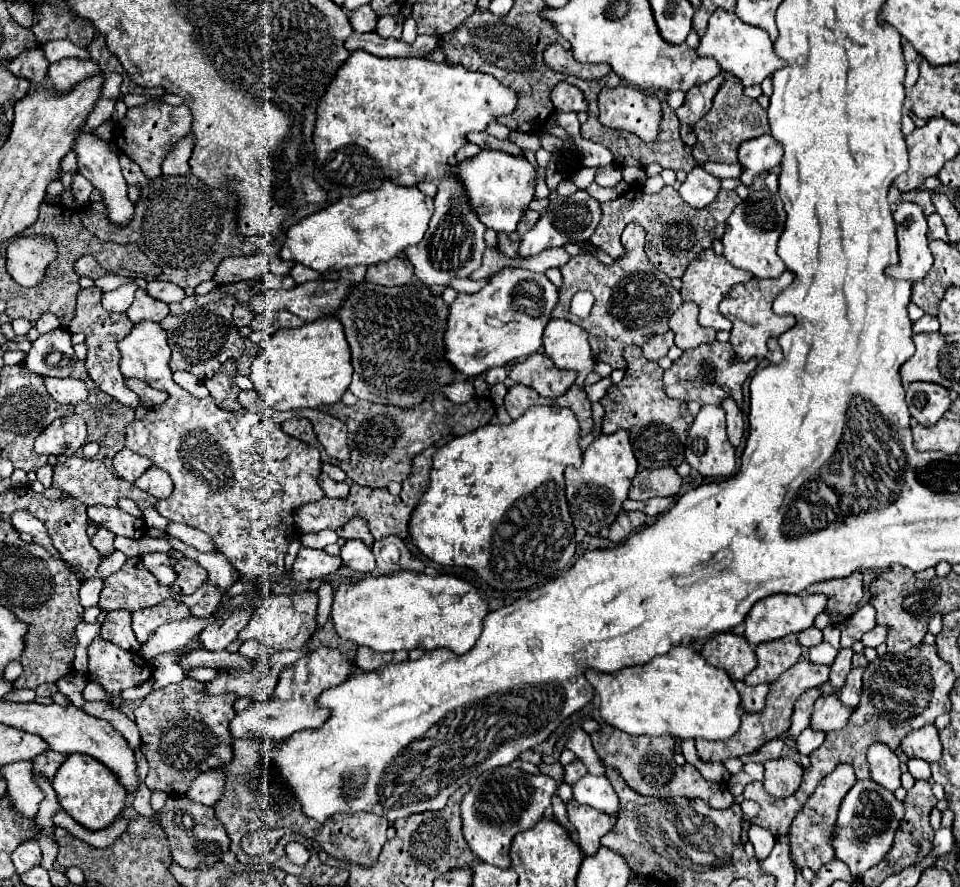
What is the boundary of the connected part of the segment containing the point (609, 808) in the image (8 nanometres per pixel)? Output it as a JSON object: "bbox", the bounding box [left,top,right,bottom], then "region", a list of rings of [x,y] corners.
{"bbox":[573,774,619,814],"region":[[[585,774],[581,780],[577,780],[573,786],[573,800],[579,804],[587,804],[591,808],[597,808],[599,812],[617,814],[619,810],[619,798],[613,792],[609,780],[603,776]]]}

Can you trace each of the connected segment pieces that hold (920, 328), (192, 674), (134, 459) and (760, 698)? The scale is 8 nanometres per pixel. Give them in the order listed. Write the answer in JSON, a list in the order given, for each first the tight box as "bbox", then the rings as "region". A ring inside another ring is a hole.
[{"bbox":[913,314,939,334],"region":[[[925,314],[921,320],[917,320],[913,324],[915,334],[919,334],[919,332],[935,332],[935,330],[939,330],[939,322],[937,322],[937,318],[933,318],[929,314]]]},{"bbox":[187,668,217,682],"region":[[[193,668],[193,670],[187,670],[187,676],[197,682],[209,682],[217,676],[217,670],[215,668]]]},{"bbox":[113,448,153,482],"region":[[[123,448],[113,458],[113,468],[115,468],[117,476],[123,478],[123,480],[127,480],[127,482],[135,482],[151,466],[153,464],[145,456],[137,454],[137,452],[129,450],[129,448]]]},{"bbox":[733,680,769,712],"region":[[[741,680],[733,682],[739,696],[741,696],[741,708],[747,712],[759,712],[765,706],[765,696],[769,692],[769,684],[759,684],[759,686],[747,686]]]}]

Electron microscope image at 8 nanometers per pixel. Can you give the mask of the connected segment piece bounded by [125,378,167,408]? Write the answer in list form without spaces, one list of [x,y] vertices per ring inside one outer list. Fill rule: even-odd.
[[[127,378],[127,380],[125,380],[125,386],[127,386],[129,390],[133,390],[133,392],[141,398],[141,402],[143,402],[145,408],[159,406],[159,404],[167,398],[165,392],[153,390],[149,384],[145,384],[145,382],[141,382],[141,380],[135,380],[135,378]]]

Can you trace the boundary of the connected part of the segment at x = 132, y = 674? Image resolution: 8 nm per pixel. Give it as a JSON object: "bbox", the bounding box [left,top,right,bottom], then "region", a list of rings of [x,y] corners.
{"bbox":[87,636,151,696],"region":[[[97,636],[89,646],[87,678],[95,680],[105,692],[117,696],[121,690],[139,686],[151,678],[151,668],[137,652],[117,648],[113,642]]]}

